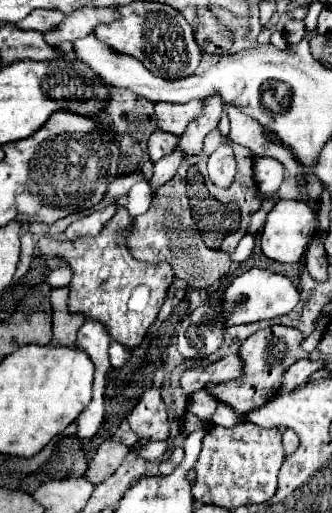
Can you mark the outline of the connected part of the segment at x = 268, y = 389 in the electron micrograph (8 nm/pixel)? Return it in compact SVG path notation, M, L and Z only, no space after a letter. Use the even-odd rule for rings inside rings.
M273 326L273 328L265 328L265 330L255 332L239 348L239 354L243 354L243 362L245 362L243 378L239 382L225 382L225 384L207 386L207 392L213 398L217 398L219 402L233 408L241 422L247 422L249 412L261 408L265 402L269 402L277 394L277 390L281 388L281 382L283 382L285 370L291 364L295 364L297 360L309 358L309 354L301 348L303 340L305 340L305 336L299 330L289 328L289 326Z

